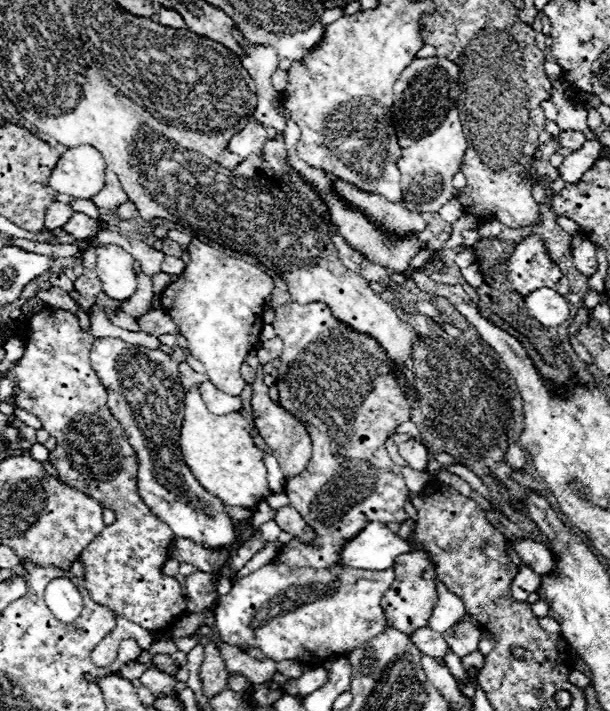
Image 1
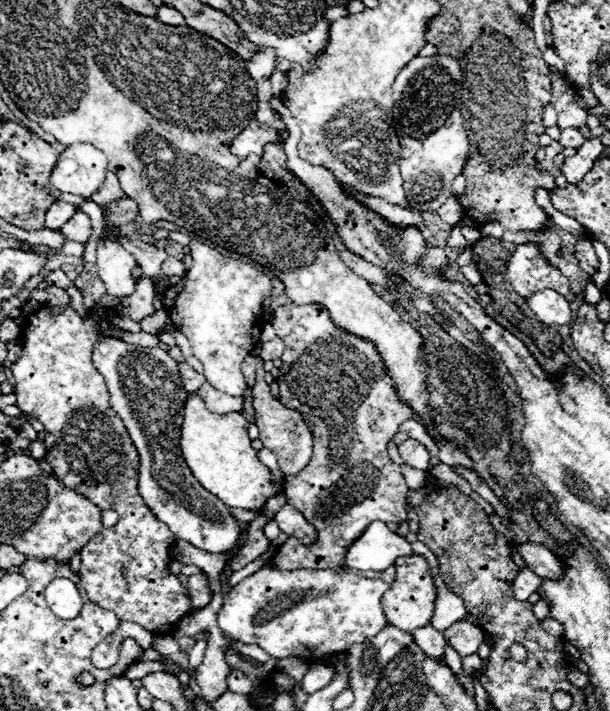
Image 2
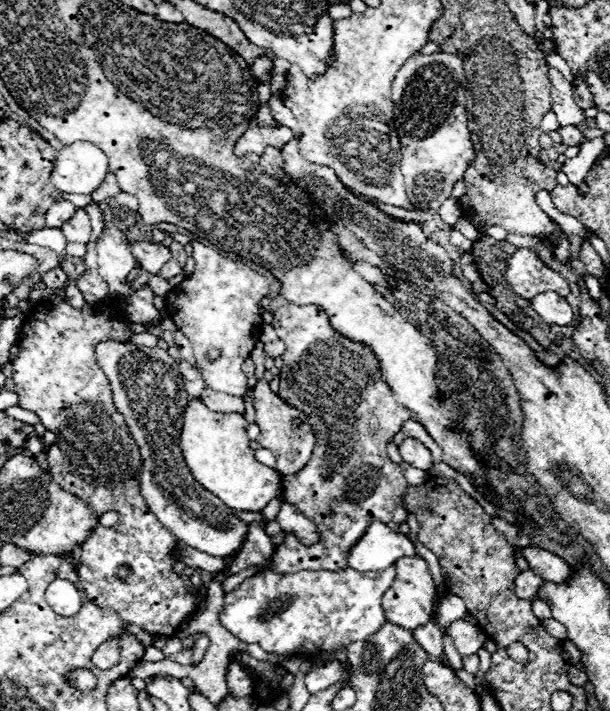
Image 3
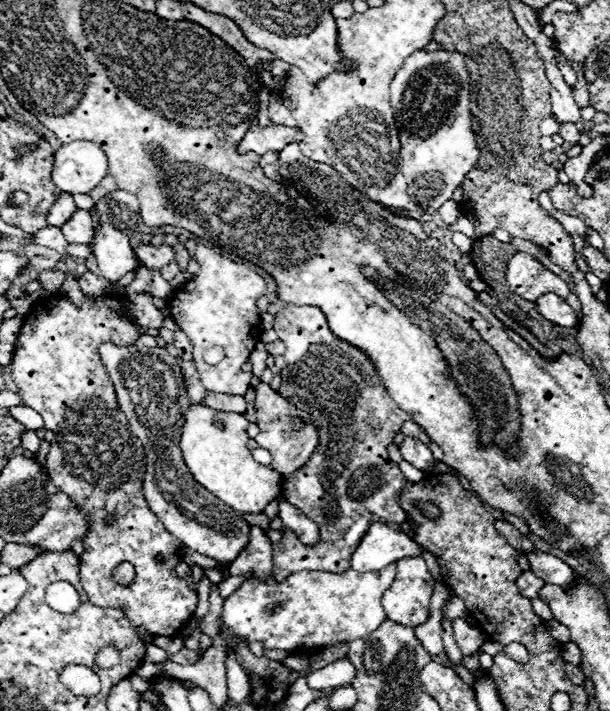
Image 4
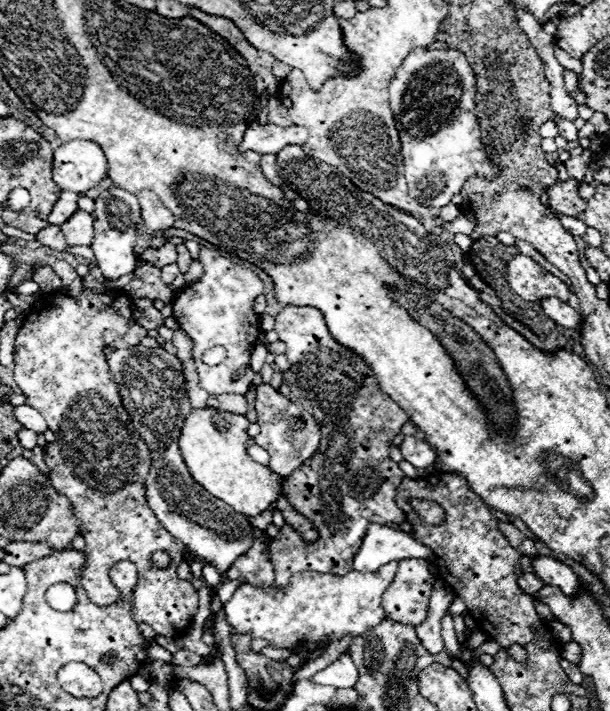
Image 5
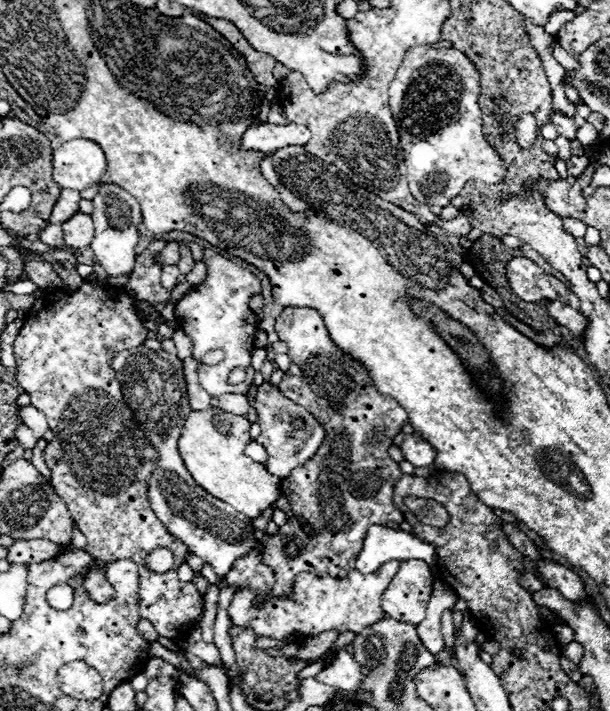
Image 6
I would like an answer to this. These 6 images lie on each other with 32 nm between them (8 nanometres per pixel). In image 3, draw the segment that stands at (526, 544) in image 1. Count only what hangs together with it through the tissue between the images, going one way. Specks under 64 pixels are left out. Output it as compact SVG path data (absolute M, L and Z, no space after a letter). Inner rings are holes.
M526 546L524 550L520 550L520 554L526 558L530 570L536 576L542 576L550 582L564 582L568 578L568 564L556 554L538 546Z

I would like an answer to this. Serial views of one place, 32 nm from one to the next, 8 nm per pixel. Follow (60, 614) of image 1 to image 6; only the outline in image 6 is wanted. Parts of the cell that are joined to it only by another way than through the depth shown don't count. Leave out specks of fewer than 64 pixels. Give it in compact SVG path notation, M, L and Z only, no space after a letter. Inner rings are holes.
M68 584L53 586L47 591L46 595L48 604L58 610L68 610L74 604L74 590Z

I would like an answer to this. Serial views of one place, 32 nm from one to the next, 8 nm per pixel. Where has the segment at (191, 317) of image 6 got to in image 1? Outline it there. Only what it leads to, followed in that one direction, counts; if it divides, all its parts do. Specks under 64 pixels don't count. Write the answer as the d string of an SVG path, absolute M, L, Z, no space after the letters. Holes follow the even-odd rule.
M192 238L192 242L188 244L188 256L190 256L190 262L184 268L184 274L180 274L180 278L176 282L168 284L162 290L160 304L162 304L164 312L174 320L174 324L180 328L180 334L190 342L192 354L206 366L206 374L208 374L210 382L226 394L240 396L240 392L246 386L246 382L240 376L240 366L242 366L244 358L248 356L248 352L254 350L254 346L260 340L260 330L264 324L264 320L262 320L264 298L272 294L274 280L272 280L272 276L268 276L254 264L226 256L226 254L218 252L216 248L200 242L198 238Z

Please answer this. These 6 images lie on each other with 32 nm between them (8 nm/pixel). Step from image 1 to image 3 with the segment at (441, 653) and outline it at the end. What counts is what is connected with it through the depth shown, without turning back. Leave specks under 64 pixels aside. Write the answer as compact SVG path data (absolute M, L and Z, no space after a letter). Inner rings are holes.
M434 620L428 622L428 626L420 626L420 630L412 632L416 642L420 642L422 650L428 656L442 656L444 654L444 632L434 626Z

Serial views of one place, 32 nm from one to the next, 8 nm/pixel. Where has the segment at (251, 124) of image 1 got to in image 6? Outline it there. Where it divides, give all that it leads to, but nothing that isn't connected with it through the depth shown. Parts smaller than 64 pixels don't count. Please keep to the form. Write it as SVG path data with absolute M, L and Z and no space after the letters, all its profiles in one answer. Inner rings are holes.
M254 122L242 138L242 150L272 154L286 146L304 146L310 140L310 130L300 124L258 124Z

